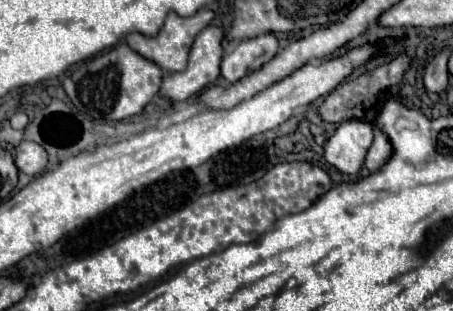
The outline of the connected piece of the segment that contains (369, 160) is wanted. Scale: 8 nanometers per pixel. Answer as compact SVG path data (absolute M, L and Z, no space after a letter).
M374 126L374 144L370 146L368 150L368 156L366 156L366 168L372 168L372 170L380 170L392 156L394 148L388 140L388 136Z

